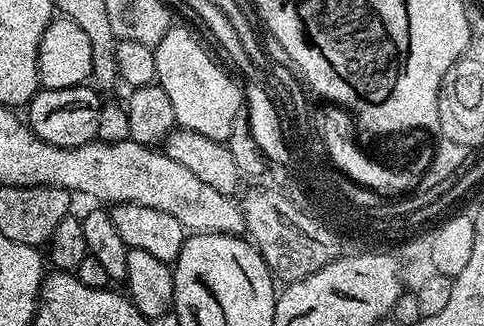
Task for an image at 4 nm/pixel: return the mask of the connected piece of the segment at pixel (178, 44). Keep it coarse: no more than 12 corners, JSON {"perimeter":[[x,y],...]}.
{"perimeter":[[180,23],[154,47],[177,126],[227,142],[241,86]]}

